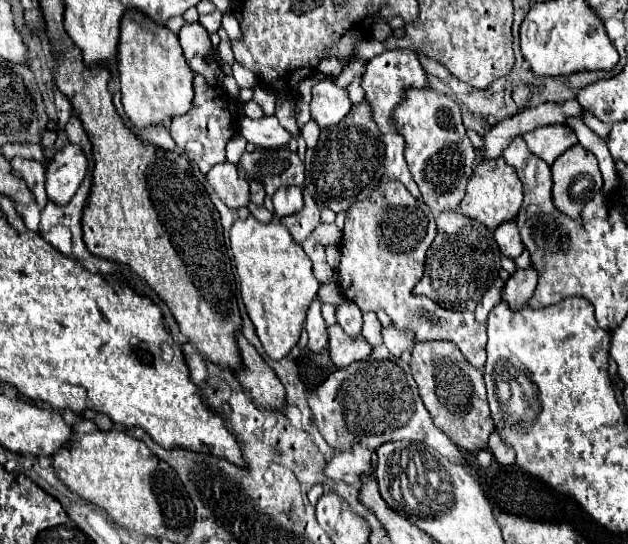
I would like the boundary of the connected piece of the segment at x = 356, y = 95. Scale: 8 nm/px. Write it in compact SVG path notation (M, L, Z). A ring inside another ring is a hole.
M355 78L355 80L347 86L347 92L349 92L349 98L351 98L353 104L361 102L361 100L365 98L365 92L363 92L363 88L361 88L361 78Z

